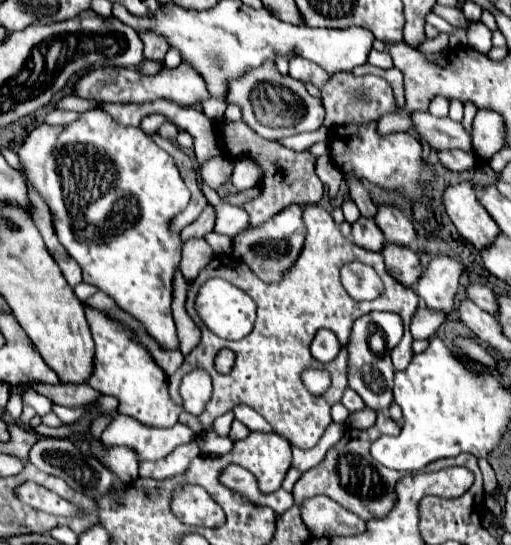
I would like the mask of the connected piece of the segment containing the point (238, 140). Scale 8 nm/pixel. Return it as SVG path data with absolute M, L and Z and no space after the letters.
M219 120L217 128L223 138L225 152L231 158L241 158L241 156L251 156L253 160L259 162L263 168L263 184L261 184L261 196L243 208L249 212L249 226L259 226L263 220L271 218L279 208L287 204L317 204L323 198L323 182L315 176L315 158L305 150L305 152L293 152L277 142L269 142L261 136L255 136L243 120L239 122L229 122L229 120Z

